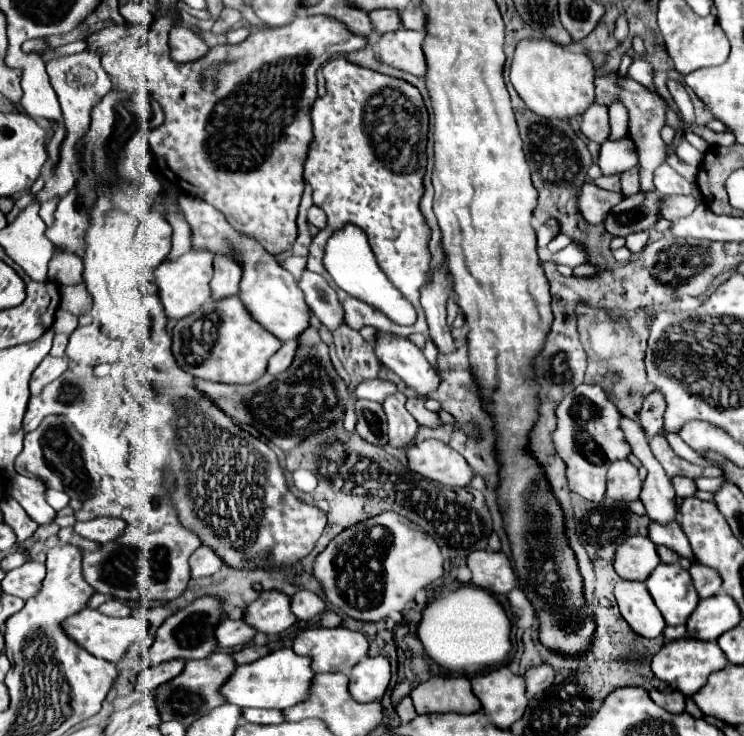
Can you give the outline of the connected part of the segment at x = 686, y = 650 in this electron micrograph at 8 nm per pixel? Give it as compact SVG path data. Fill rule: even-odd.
M682 638L674 642L666 642L654 656L652 656L652 672L656 678L664 680L674 690L680 690L684 696L696 694L708 680L708 676L716 670L722 670L728 664L728 658L720 650L718 642L704 642L694 638Z

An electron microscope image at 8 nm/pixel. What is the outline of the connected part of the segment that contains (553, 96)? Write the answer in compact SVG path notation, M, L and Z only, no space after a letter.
M522 38L514 50L510 82L524 104L542 118L576 118L592 106L594 66L588 54L570 52L568 48L546 38Z

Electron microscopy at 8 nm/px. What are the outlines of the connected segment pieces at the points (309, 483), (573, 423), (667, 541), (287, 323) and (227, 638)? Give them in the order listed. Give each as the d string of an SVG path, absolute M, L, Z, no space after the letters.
M296 470L292 476L294 476L294 486L300 492L312 492L316 488L316 484L318 484L316 476L312 472L308 472L308 470Z
M598 384L576 386L576 390L566 394L556 406L556 430L552 432L554 450L566 464L570 492L576 492L590 502L602 502L610 462L626 458L632 452L624 440L618 420L618 408L608 400L606 392Z
M652 522L648 524L648 538L654 542L654 544L664 544L668 548L672 548L674 552L678 552L680 556L684 558L690 558L694 562L694 554L692 554L692 548L690 548L690 542L686 538L686 534L682 532L680 524L678 522L666 522L666 524L660 524L660 522Z
M182 194L178 202L188 224L192 226L194 248L208 248L212 254L230 254L236 260L240 260L240 264L244 266L244 278L240 284L240 300L244 302L252 318L260 322L268 332L272 332L282 342L296 340L310 326L310 316L308 316L310 308L304 300L302 290L298 288L298 284L294 284L294 276L282 270L276 258L268 254L262 248L262 244L258 244L256 240L244 234L238 234L226 222L224 214L220 214L214 206L208 206L208 202L196 196L188 196L188 194Z
M226 618L226 622L220 622L216 628L216 640L220 648L242 648L252 642L254 636L256 630L252 630L252 626L248 626L244 620Z

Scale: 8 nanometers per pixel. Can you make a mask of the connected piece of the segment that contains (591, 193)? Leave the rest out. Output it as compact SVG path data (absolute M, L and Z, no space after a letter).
M590 182L590 184L580 186L578 200L576 200L576 208L580 210L580 214L584 216L586 222L590 222L590 224L602 224L604 222L604 216L620 200L622 200L622 194L614 194L614 192L600 190L598 186L594 186Z

